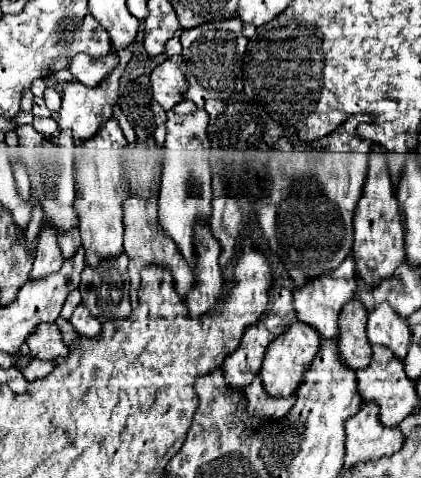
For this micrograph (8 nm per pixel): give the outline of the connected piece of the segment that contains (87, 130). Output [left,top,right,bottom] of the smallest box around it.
[59,44,135,142]

